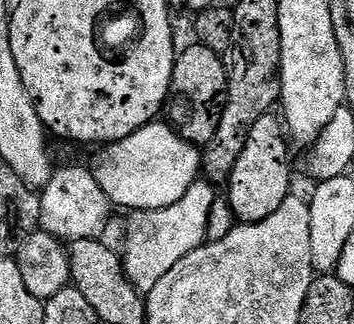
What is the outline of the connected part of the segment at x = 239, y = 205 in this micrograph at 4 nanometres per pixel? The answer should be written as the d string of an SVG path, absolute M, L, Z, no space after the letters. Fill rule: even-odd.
M268 113L249 128L244 142L236 151L232 169L227 177L229 186L229 202L227 209L238 223L261 222L275 211L286 205L285 197L289 194L289 176L281 168L281 152L279 138L283 126Z

